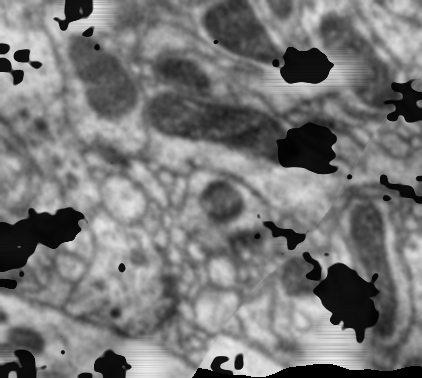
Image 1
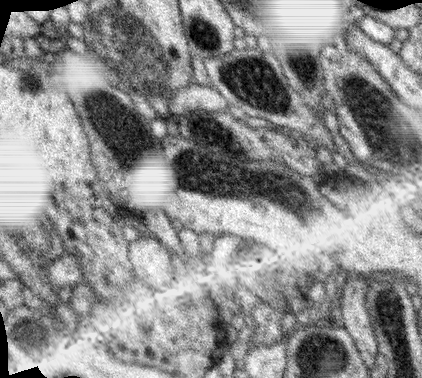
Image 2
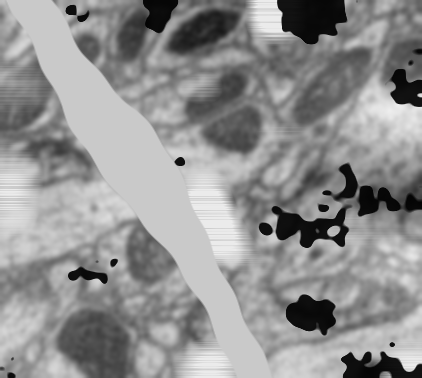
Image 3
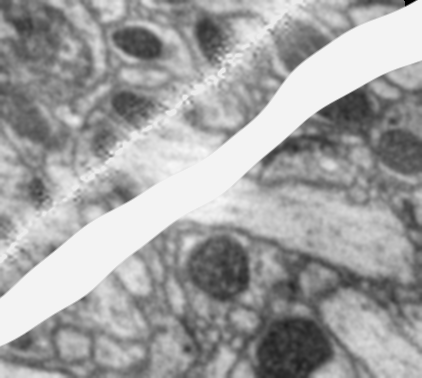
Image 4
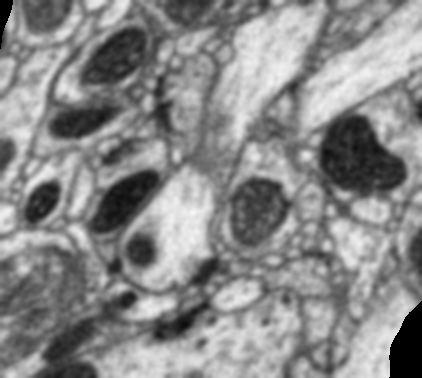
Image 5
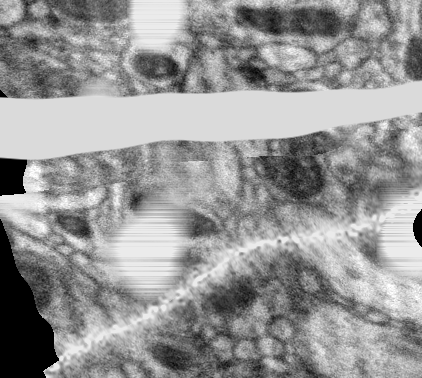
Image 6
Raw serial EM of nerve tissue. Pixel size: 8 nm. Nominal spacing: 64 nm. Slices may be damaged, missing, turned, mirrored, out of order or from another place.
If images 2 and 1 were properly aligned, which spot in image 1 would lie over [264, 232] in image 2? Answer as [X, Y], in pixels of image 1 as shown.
[237, 171]

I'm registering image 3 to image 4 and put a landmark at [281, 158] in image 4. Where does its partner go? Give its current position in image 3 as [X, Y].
[75, 162]

